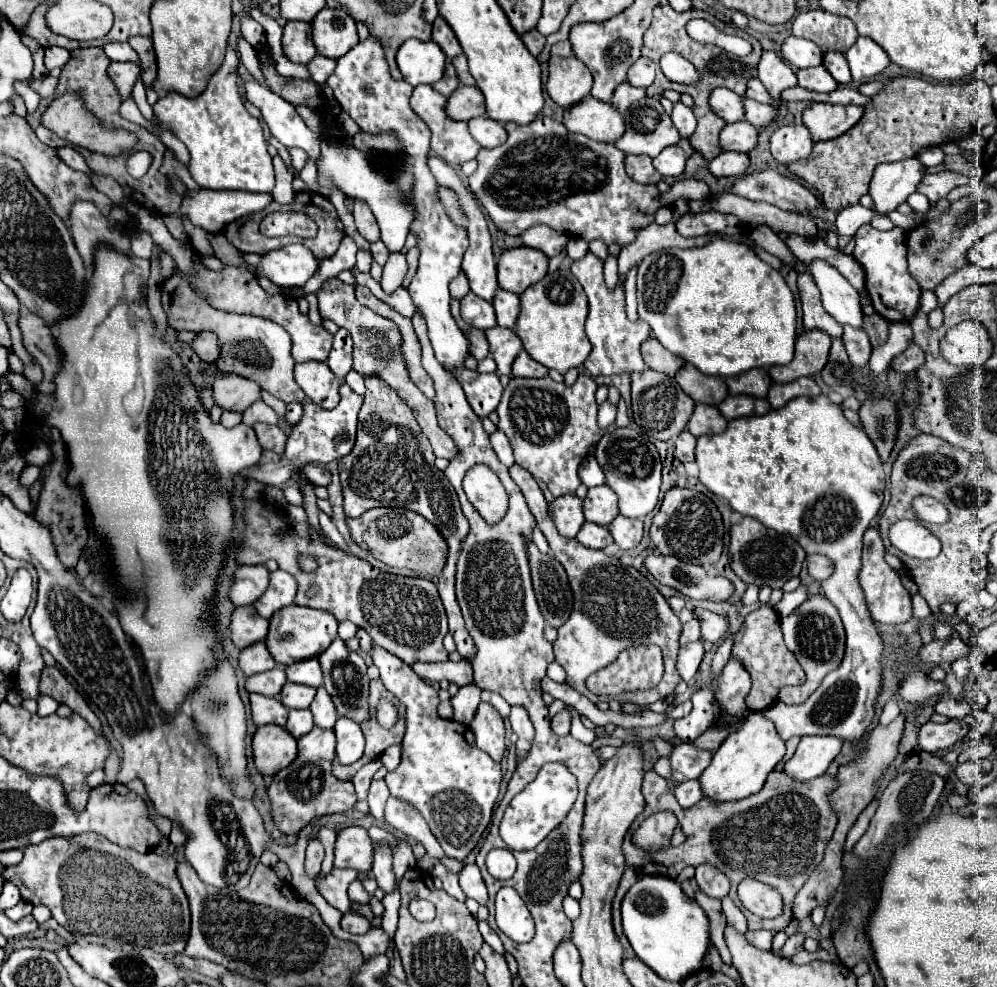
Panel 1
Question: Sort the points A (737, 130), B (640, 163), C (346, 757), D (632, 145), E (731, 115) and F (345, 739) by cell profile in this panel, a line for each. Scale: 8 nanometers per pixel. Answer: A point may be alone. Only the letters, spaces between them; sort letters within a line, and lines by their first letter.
A
B
C F
D
E

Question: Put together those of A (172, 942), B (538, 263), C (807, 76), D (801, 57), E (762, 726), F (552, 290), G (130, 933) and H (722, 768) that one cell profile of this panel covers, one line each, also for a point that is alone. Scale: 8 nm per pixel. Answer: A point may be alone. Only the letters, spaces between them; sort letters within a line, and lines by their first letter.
A G
B
C
D
E H
F

